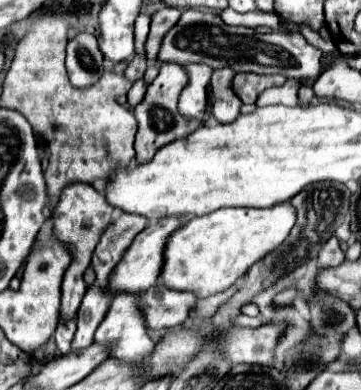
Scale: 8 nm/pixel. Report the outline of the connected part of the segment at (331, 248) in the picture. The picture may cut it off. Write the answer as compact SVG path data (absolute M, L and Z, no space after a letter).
M331 237L331 241L327 241L327 245L323 245L323 249L319 251L319 259L317 259L317 269L327 269L327 267L337 267L345 261L343 249L339 245L337 237Z

